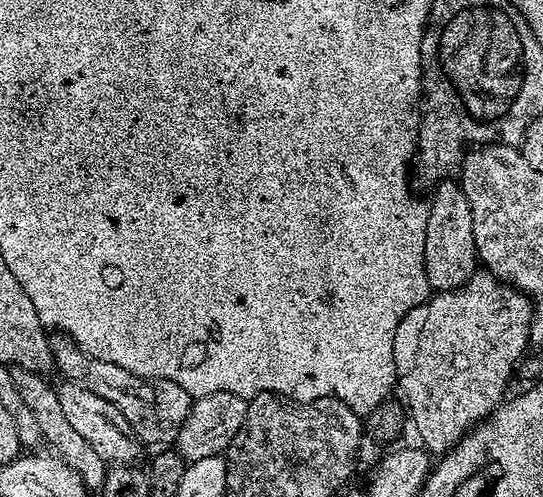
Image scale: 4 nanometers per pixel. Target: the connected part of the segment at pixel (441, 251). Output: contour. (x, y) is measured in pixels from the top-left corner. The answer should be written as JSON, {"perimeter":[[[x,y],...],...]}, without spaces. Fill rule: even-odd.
{"perimeter":[[[440,180],[435,194],[429,197],[425,223],[425,275],[435,291],[461,287],[477,272],[473,211],[469,211],[462,184],[447,180]]]}

